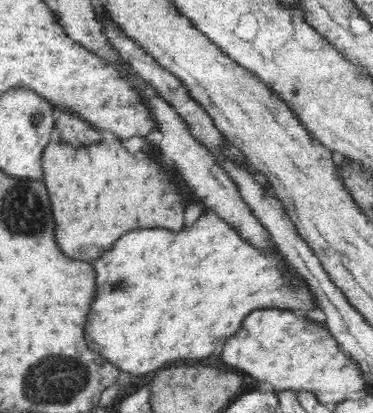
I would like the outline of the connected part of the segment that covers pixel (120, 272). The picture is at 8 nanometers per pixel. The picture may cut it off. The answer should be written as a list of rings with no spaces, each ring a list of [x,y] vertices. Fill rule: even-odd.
[[[207,208],[205,212],[190,226],[184,227],[182,231],[170,230],[170,228],[156,227],[156,229],[138,229],[138,231],[130,231],[126,235],[122,235],[122,239],[118,239],[111,251],[108,251],[102,259],[92,262],[96,273],[98,273],[98,295],[96,295],[96,303],[92,303],[90,309],[90,321],[86,325],[86,341],[88,347],[92,351],[102,353],[104,357],[108,357],[114,365],[118,365],[122,371],[130,371],[134,377],[136,375],[144,375],[144,373],[156,372],[162,365],[170,365],[172,361],[180,359],[182,362],[194,362],[202,360],[202,357],[212,355],[220,345],[224,345],[232,335],[238,333],[240,325],[244,318],[250,315],[251,311],[263,310],[270,308],[289,309],[302,314],[303,316],[311,315],[323,318],[324,311],[321,311],[320,304],[314,292],[310,290],[310,286],[306,284],[302,276],[298,274],[296,269],[292,267],[290,261],[278,250],[275,244],[261,248],[256,246],[254,242],[247,240],[245,236],[238,231],[234,224],[226,222],[222,216],[212,208]],[[144,263],[150,263],[150,275],[148,269],[144,267]]]

